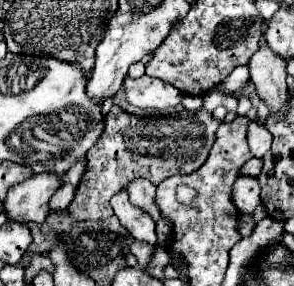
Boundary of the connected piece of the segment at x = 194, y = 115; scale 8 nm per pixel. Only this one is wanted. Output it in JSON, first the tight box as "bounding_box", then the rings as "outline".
{"bounding_box":[67,107,221,221],"outline":[[[111,107],[105,117],[105,131],[99,143],[87,151],[89,165],[73,201],[67,207],[69,215],[75,221],[111,217],[113,209],[109,209],[109,199],[135,177],[143,177],[153,185],[159,185],[175,173],[183,175],[197,171],[207,161],[219,123],[221,121],[213,119],[207,109],[179,109],[163,117],[137,117],[123,113],[119,107]]]}

